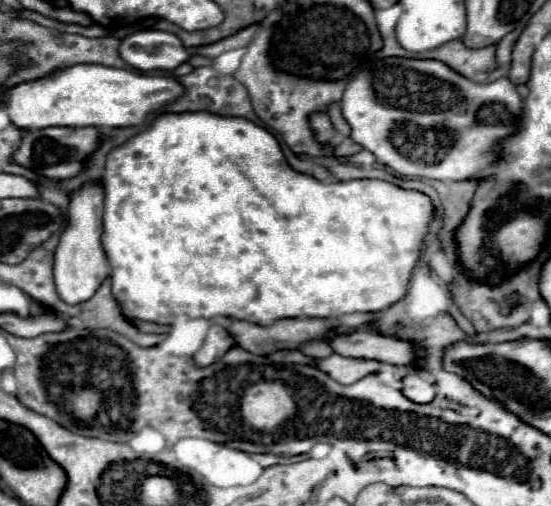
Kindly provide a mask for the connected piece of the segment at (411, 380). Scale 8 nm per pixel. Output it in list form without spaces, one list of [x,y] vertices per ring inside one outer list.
[[[412,370],[408,376],[402,380],[402,394],[416,402],[416,404],[428,404],[434,400],[434,382],[432,376],[420,370]]]

